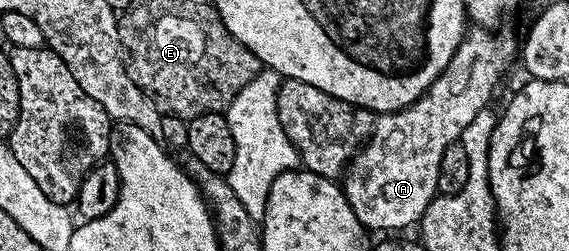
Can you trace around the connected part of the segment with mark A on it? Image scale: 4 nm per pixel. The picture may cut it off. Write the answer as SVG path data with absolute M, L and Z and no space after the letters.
M471 27L456 50L452 62L448 62L448 66L436 78L436 82L432 82L430 89L419 100L412 102L407 108L379 115L375 119L370 139L363 143L344 173L346 200L363 228L371 233L394 234L397 233L394 232L397 228L406 228L409 224L417 225L421 221L427 206L433 202L438 192L440 158L444 155L444 150L461 137L468 122L472 122L472 118L476 118L480 110L488 107L502 71L513 56L515 59L516 40L514 44L512 37L497 34L497 31L483 27Z

